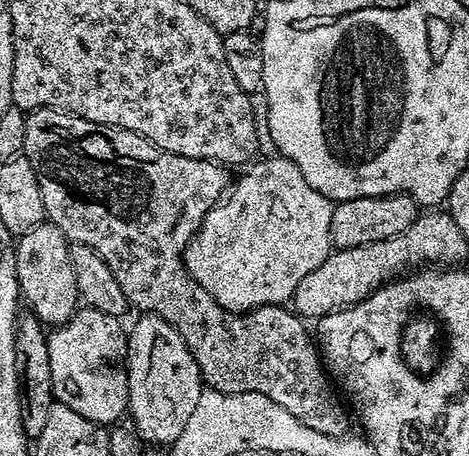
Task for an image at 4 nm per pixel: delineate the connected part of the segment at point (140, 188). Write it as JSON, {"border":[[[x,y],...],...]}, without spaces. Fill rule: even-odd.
{"border":[[[34,108],[26,115],[25,121],[27,122],[27,138],[25,139],[23,156],[24,159],[31,162],[35,174],[39,178],[39,190],[43,194],[43,206],[45,207],[48,223],[59,226],[59,230],[63,230],[63,234],[70,242],[91,246],[91,250],[95,250],[95,254],[99,254],[99,258],[103,258],[103,262],[107,262],[107,266],[111,266],[111,274],[115,274],[115,282],[119,282],[119,286],[123,289],[123,294],[128,298],[130,305],[134,309],[138,308],[136,310],[138,313],[163,318],[179,333],[183,338],[183,342],[191,350],[191,354],[201,371],[202,381],[208,387],[214,388],[216,392],[223,392],[226,396],[247,394],[248,392],[263,394],[267,398],[271,398],[279,406],[286,408],[299,422],[303,422],[305,426],[311,426],[311,430],[319,430],[321,434],[339,437],[344,437],[348,433],[345,431],[349,428],[350,413],[347,411],[346,405],[343,403],[342,397],[339,395],[338,389],[335,387],[334,381],[323,363],[323,357],[314,337],[311,332],[311,337],[309,337],[309,332],[305,329],[306,321],[293,310],[229,312],[223,306],[219,306],[219,302],[215,302],[215,298],[211,298],[211,294],[207,294],[207,290],[203,290],[201,283],[193,277],[193,273],[185,268],[185,247],[193,241],[193,236],[200,230],[201,224],[205,221],[205,215],[219,203],[230,187],[230,169],[226,165],[218,164],[216,160],[183,158],[179,154],[171,154],[131,130],[112,128],[106,124],[96,124],[78,116],[71,116],[68,112],[58,112],[56,108]]]}

